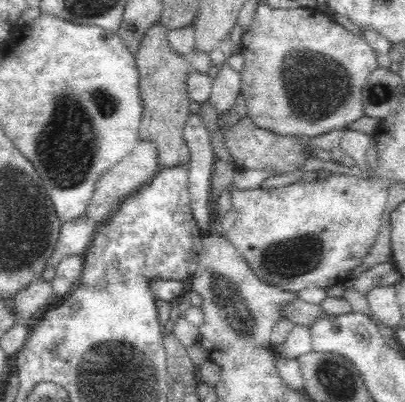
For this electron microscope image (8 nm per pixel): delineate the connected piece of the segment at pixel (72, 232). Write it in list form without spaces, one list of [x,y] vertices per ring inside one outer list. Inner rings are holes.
[[[84,215],[63,223],[53,253],[47,260],[47,267],[56,267],[67,256],[84,253],[94,237],[96,225]]]

